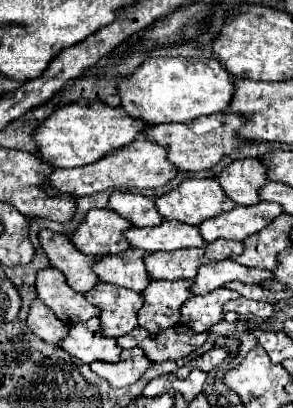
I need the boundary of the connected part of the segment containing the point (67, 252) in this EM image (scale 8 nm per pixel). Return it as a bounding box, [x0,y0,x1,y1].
[38,230,98,292]

